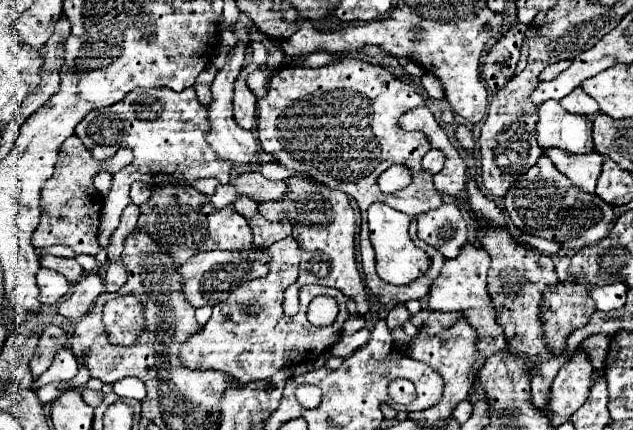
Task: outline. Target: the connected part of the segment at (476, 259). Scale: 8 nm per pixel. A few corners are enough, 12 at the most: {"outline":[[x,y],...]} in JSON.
{"outline":[[465,243],[445,259],[427,297],[431,311],[463,311],[481,361],[505,349],[487,293],[489,253]]}

